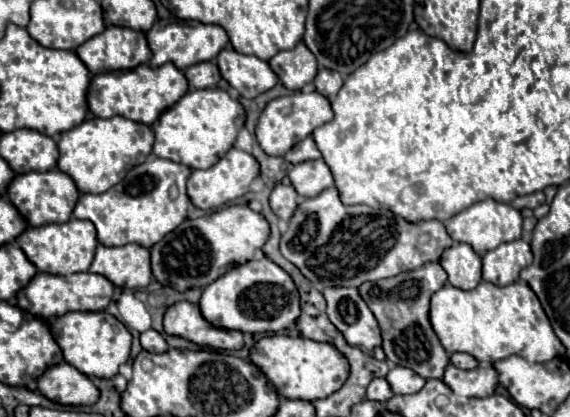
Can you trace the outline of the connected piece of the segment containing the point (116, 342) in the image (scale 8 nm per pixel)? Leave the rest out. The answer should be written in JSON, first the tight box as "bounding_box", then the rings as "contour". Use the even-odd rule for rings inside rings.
{"bounding_box":[48,312,132,378],"contour":[[[68,312],[52,320],[48,328],[64,360],[90,378],[112,378],[118,374],[118,366],[128,360],[132,336],[126,326],[108,312]]]}

